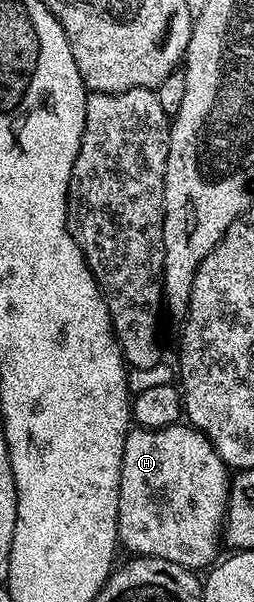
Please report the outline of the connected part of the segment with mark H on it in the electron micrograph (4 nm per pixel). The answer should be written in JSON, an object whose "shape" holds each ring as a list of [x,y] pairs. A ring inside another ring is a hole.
{"shape":[[[175,425],[153,431],[135,426],[124,441],[119,544],[135,556],[151,555],[195,573],[201,572],[201,567],[209,568],[219,558],[218,542],[224,539],[231,478],[220,453],[196,428]]]}

